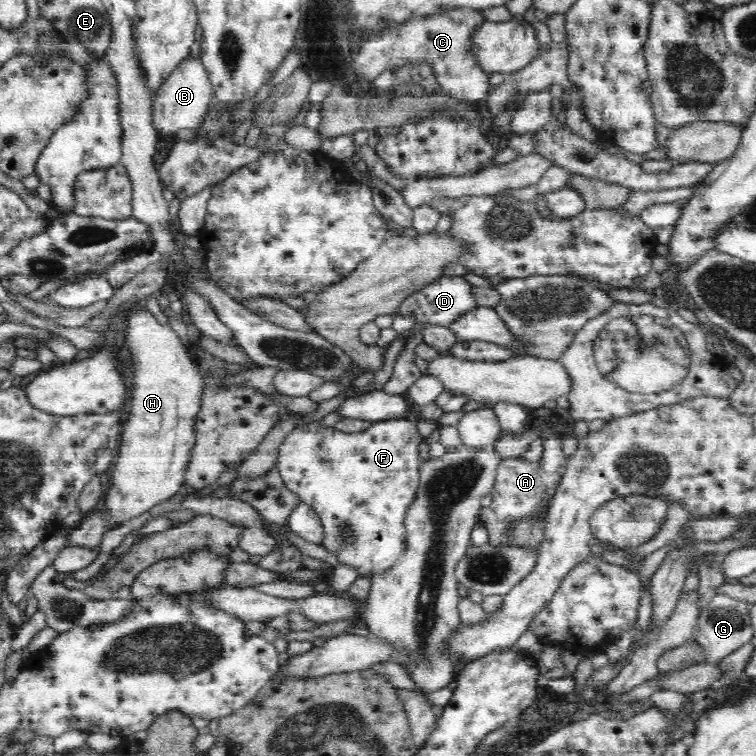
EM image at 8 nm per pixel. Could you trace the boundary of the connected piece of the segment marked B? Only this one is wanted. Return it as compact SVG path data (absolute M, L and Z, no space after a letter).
M184 58L164 80L153 96L153 125L158 132L176 136L180 130L194 131L212 108L214 91L210 78L199 58Z

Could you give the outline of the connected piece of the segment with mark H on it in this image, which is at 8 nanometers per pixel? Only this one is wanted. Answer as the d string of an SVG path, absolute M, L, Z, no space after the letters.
M138 302L125 317L128 326L122 343L131 355L133 387L130 418L120 438L119 453L110 471L112 485L102 508L110 529L182 492L204 392L204 377L194 366L191 350L185 349L175 331L158 323L144 302Z

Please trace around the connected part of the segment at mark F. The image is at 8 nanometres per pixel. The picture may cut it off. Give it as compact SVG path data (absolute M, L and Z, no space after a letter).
M405 418L377 421L372 423L371 426L364 430L364 432L354 432L354 434L340 433L336 431L335 426L332 428L325 428L320 425L319 421L312 422L308 426L302 426L302 428L294 428L293 432L290 432L288 436L282 442L280 446L277 464L278 472L284 481L284 484L300 497L302 503L308 503L316 514L320 517L322 528L324 529L324 538L321 544L326 550L337 559L342 566L354 566L358 570L358 574L363 577L372 578L374 574L380 574L388 568L392 568L394 564L399 562L404 550L406 550L406 529L404 529L404 516L406 516L406 510L408 506L412 504L412 500L416 498L416 492L419 489L419 463L421 462L418 454L418 446L420 442L426 438L420 435L417 430L417 426L414 426L414 422L406 420Z

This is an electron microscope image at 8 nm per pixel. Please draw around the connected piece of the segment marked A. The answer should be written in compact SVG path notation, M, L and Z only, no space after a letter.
M550 434L543 438L543 454L540 461L529 462L520 457L503 459L496 470L495 488L489 506L479 509L478 523L486 523L488 543L505 546L506 540L502 536L512 519L519 519L522 515L532 516L539 511L542 497L551 497L557 489L561 476L566 471L567 458L562 451L562 437Z

